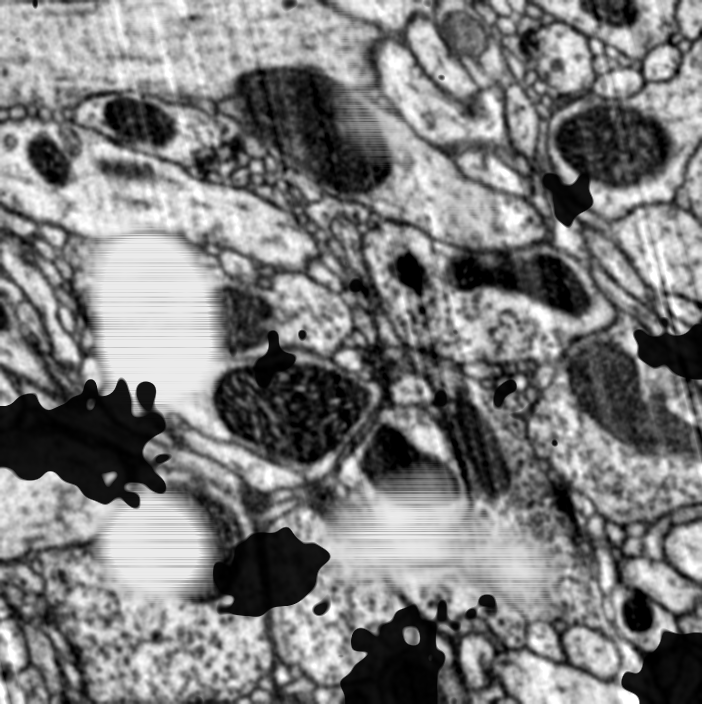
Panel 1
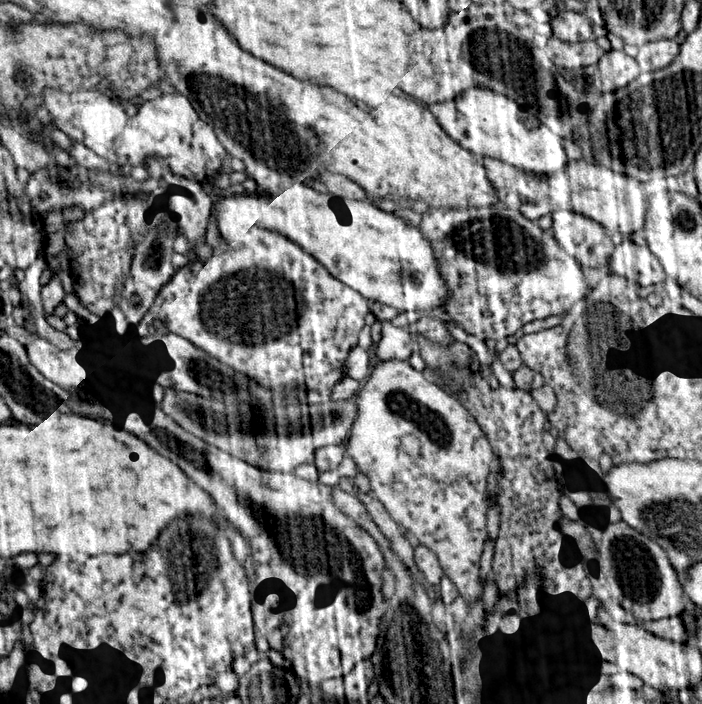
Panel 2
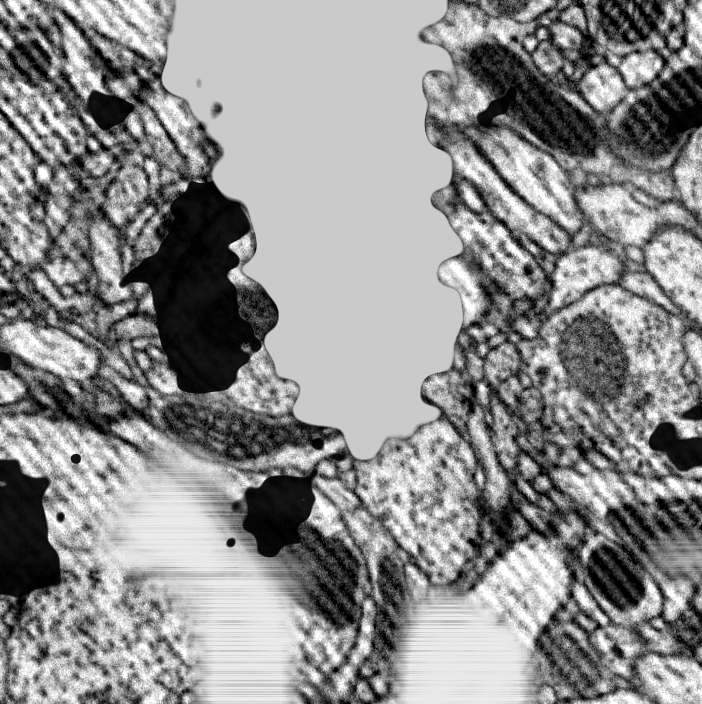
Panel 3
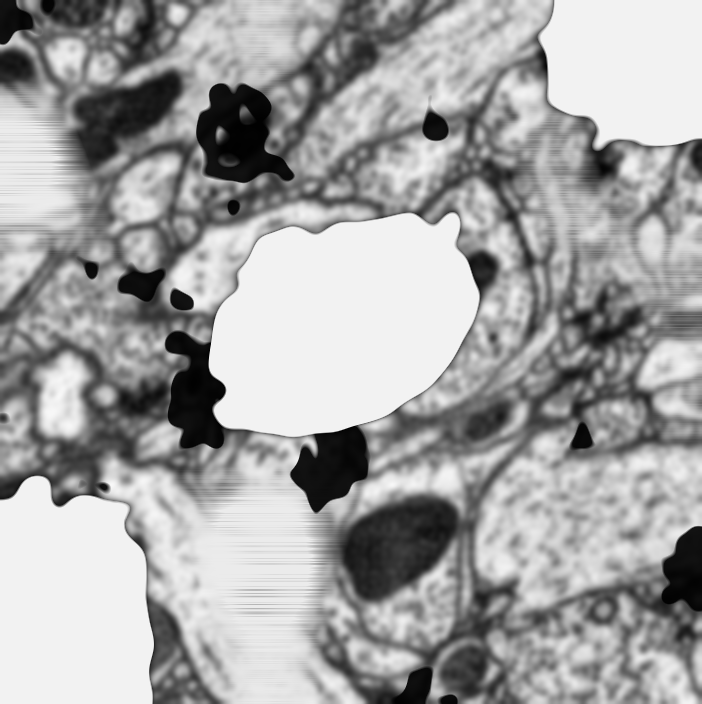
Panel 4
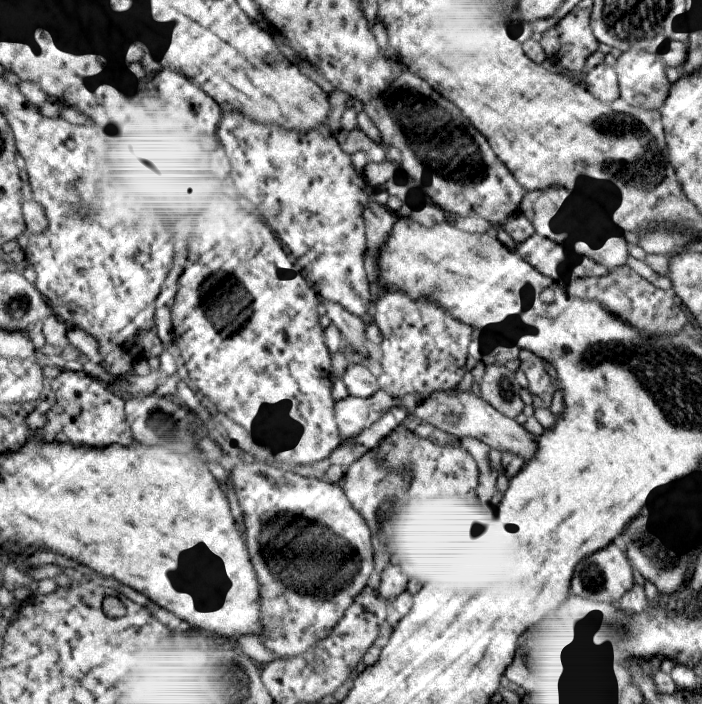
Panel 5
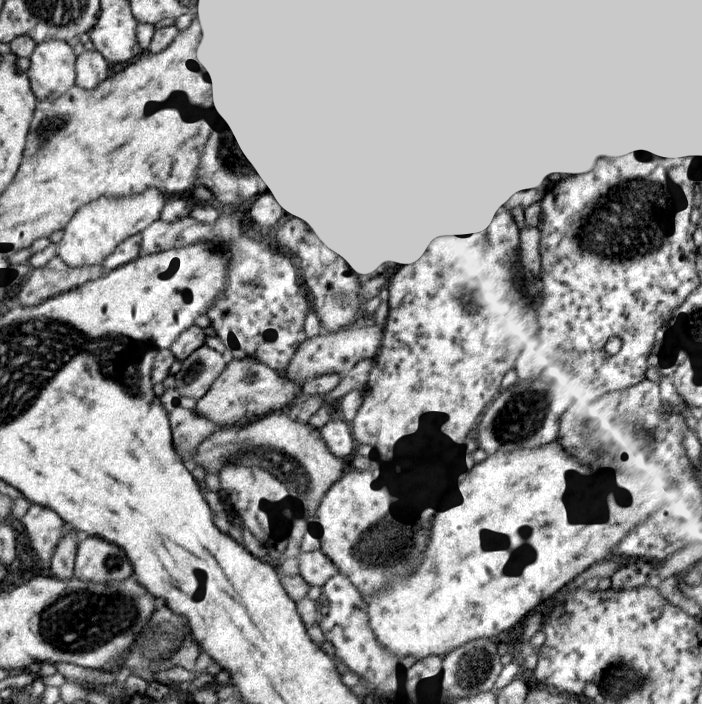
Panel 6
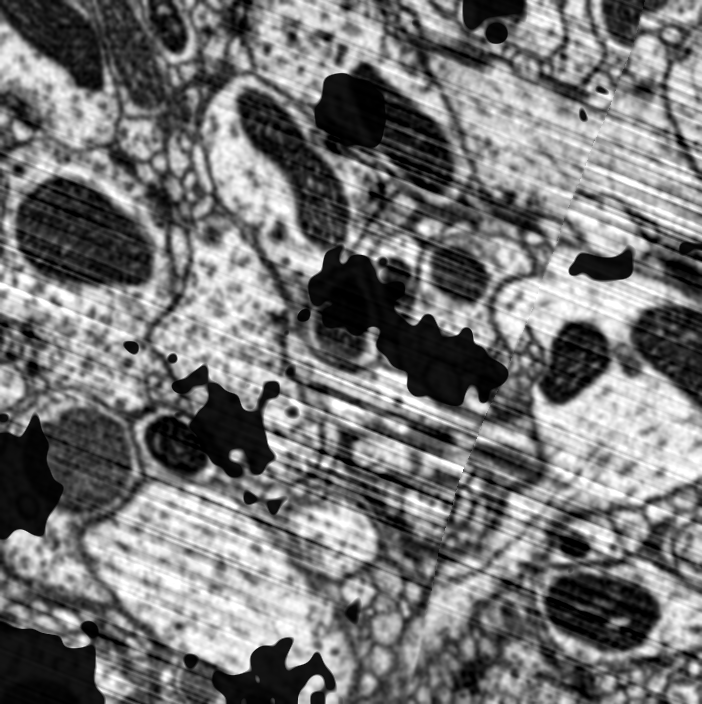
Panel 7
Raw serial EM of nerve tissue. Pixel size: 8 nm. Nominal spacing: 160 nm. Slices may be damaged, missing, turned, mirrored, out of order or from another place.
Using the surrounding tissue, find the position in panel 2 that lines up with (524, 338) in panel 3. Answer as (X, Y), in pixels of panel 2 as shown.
(534, 327)

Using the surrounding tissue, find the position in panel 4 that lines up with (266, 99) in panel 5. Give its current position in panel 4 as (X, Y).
(438, 81)

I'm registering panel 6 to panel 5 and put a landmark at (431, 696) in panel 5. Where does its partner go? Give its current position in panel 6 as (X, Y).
(263, 687)

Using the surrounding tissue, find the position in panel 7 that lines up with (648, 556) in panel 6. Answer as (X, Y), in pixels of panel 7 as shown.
(41, 582)

